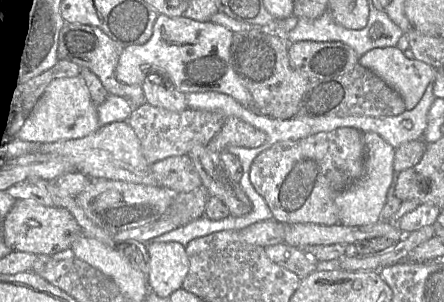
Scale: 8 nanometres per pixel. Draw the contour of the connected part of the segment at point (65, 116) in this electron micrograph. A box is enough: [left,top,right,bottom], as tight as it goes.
[24,75,100,143]

